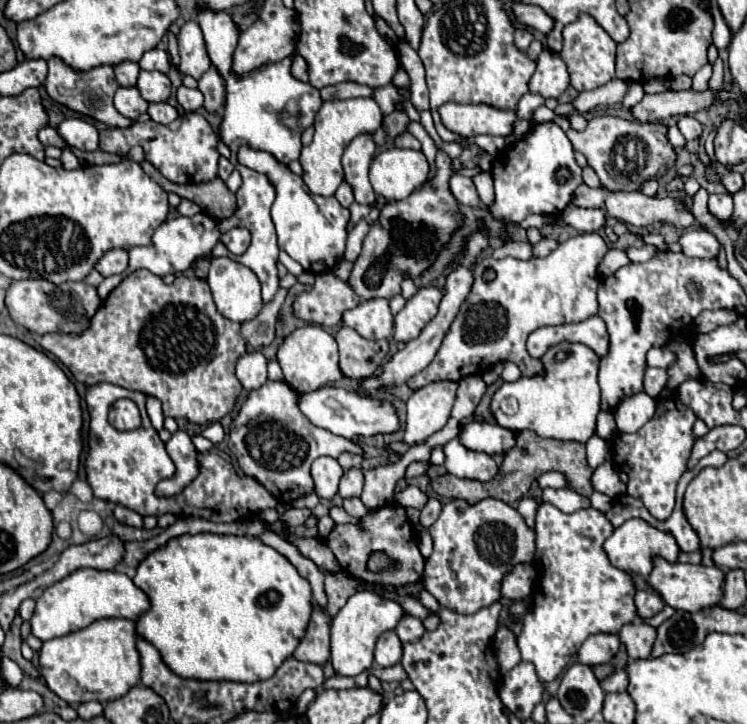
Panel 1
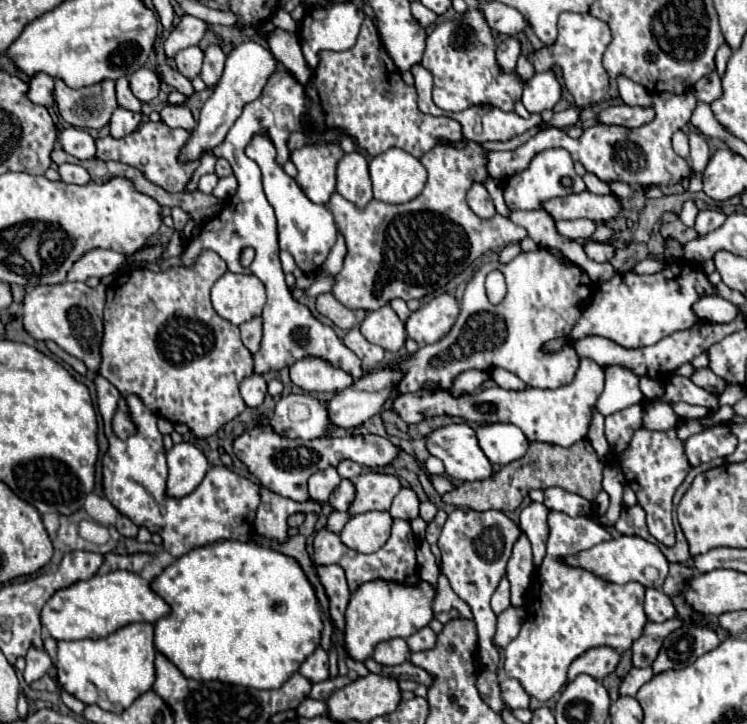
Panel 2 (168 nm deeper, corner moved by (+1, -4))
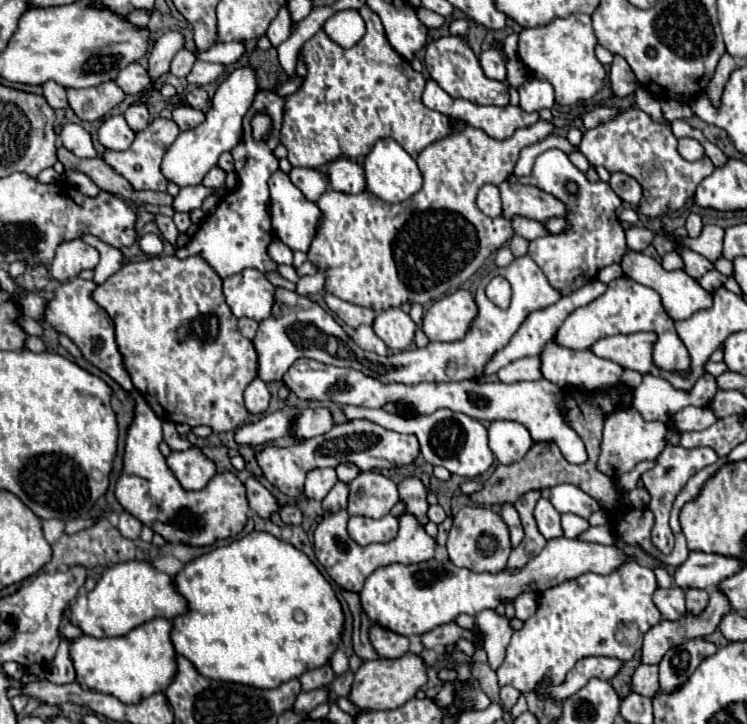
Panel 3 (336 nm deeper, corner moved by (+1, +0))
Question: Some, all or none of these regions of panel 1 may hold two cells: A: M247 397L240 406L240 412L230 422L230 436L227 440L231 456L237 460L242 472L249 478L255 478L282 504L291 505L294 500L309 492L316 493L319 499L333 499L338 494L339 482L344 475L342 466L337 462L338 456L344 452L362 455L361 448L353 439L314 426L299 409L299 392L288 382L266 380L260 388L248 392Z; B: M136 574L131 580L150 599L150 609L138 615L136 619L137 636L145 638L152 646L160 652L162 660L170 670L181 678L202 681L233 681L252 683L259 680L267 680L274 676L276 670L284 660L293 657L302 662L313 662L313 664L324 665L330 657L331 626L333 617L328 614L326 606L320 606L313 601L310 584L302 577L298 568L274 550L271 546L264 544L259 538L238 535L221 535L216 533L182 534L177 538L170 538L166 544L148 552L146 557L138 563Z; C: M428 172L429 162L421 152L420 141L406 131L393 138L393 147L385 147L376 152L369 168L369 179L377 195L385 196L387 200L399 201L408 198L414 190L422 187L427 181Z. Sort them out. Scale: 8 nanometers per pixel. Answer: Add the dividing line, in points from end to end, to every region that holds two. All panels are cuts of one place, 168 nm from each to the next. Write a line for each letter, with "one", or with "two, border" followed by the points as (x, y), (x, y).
A: two, border (336, 459), (328, 455), (320, 455), (310, 465), (310, 475), (314, 485), (313, 491)
B: two, border (312, 600), (310, 602), (311, 611), (308, 623), (292, 653), (293, 656)
C: two, border (393, 147), (407, 148), (420, 150)

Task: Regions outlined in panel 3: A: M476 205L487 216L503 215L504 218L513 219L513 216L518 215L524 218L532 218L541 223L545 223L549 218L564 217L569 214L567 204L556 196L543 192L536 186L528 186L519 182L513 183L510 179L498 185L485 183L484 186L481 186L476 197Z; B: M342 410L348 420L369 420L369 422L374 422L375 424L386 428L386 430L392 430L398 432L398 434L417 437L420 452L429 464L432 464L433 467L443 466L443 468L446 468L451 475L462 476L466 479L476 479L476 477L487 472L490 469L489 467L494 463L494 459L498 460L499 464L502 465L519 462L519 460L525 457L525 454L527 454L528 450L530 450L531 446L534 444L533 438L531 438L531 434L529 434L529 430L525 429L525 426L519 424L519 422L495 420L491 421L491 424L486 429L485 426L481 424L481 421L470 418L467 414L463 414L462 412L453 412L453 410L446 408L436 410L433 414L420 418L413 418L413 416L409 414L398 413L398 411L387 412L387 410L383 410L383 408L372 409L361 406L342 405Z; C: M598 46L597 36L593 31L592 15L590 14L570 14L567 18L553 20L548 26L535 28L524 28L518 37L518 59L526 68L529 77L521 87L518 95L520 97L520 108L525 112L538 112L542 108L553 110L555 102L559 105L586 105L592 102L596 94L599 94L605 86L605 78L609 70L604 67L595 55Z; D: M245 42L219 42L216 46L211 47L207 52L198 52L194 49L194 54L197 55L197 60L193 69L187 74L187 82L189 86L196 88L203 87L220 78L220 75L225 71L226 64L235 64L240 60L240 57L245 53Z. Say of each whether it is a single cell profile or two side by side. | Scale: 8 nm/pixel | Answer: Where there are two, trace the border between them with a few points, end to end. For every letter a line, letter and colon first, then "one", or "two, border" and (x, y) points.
A: two, border (498, 185), (500, 200), (502, 214)
B: two, border (487, 429), (487, 444), (494, 458)
C: two, border (529, 76), (546, 79), (552, 86), (556, 101)
D: two, border (197, 59), (219, 62), (224, 65)

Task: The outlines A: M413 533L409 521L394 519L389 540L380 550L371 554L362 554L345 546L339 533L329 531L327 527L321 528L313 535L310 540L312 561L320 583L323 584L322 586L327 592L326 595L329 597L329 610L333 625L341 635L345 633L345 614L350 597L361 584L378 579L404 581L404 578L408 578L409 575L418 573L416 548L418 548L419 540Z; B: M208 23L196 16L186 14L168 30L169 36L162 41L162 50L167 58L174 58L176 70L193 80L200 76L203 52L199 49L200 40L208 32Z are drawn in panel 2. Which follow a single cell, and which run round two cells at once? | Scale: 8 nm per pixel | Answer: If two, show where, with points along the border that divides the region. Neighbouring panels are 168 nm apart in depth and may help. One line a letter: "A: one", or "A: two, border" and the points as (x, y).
A: two, border (315, 566), (338, 565), (344, 572), (347, 587), (351, 593)
B: two, border (198, 45), (189, 45), (181, 49), (174, 57)

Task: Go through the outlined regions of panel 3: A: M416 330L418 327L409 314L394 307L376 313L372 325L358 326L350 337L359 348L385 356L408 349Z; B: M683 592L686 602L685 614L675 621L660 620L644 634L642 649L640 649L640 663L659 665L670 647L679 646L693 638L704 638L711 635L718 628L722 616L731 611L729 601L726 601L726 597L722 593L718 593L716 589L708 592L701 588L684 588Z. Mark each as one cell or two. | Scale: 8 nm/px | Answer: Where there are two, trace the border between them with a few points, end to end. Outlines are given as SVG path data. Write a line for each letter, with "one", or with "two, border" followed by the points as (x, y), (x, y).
A: two, border (372, 325), (372, 331), (389, 351)
B: two, border (709, 592), (706, 605), (699, 613), (686, 611)

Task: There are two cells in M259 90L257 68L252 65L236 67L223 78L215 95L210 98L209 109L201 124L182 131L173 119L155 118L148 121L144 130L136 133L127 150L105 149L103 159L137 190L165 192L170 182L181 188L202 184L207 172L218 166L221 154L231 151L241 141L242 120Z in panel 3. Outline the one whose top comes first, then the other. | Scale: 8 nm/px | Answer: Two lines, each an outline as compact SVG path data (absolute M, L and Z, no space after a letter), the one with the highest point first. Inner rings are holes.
M239 66L223 78L215 95L210 98L209 109L204 113L205 118L201 124L181 131L175 142L168 148L161 163L161 173L170 182L179 185L196 186L202 184L207 172L218 166L218 159L221 154L231 151L241 141L242 120L247 115L249 107L260 90L257 84L257 68L250 66Z
M158 117L153 121L148 121L144 130L136 133L135 138L127 150L105 149L103 159L113 167L115 171L127 178L137 190L165 192L170 180L161 173L161 163L167 153L168 148L175 142L182 130L173 122L173 119Z

